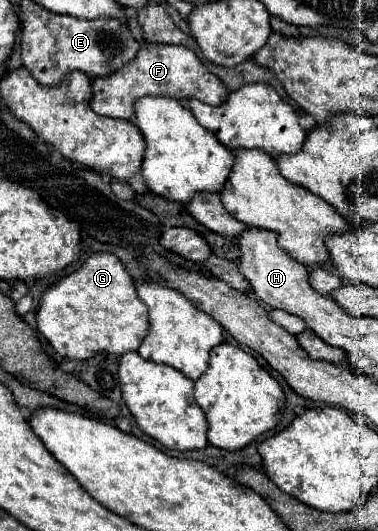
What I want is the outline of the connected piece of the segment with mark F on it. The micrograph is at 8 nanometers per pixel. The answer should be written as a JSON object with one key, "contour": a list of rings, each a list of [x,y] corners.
{"contour":[[[142,44],[138,56],[126,64],[122,70],[108,78],[96,78],[92,82],[92,110],[102,116],[112,116],[118,120],[132,120],[134,102],[142,96],[166,96],[176,100],[196,98],[210,106],[226,100],[228,90],[222,86],[220,78],[208,72],[208,68],[198,60],[198,56],[186,46],[168,44]]]}

